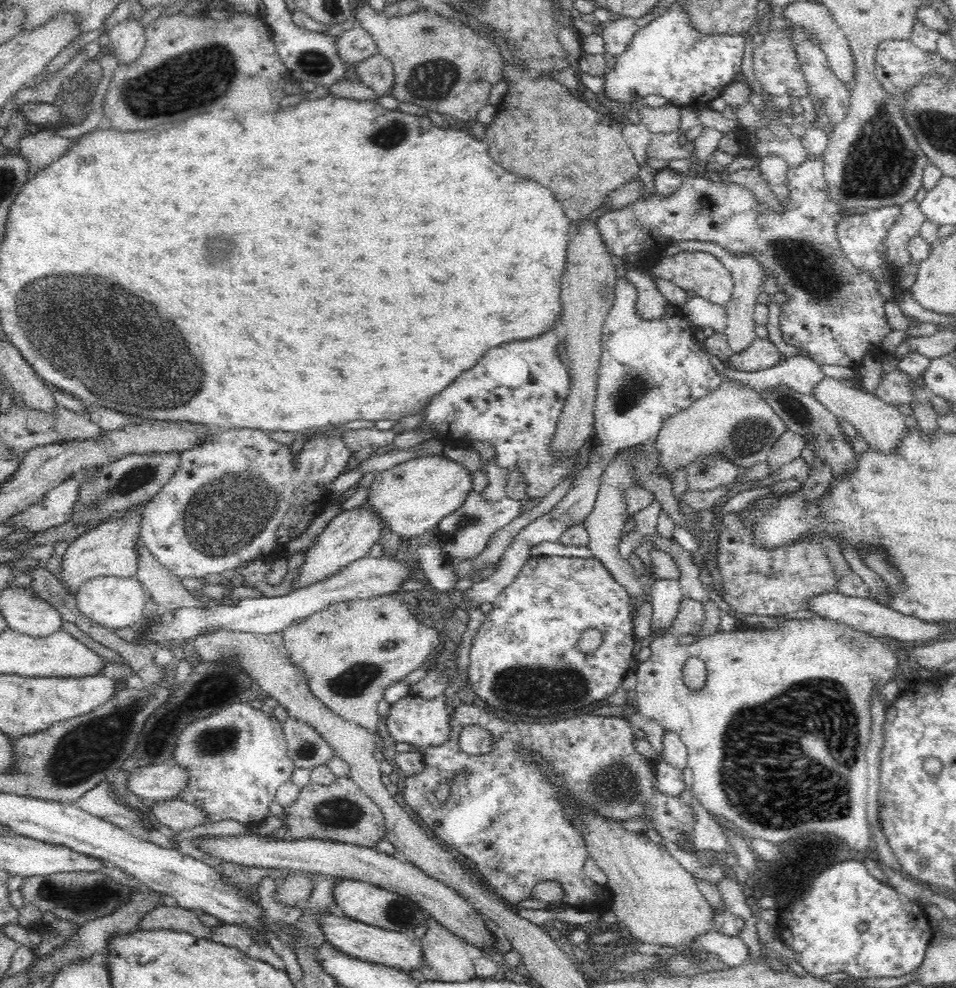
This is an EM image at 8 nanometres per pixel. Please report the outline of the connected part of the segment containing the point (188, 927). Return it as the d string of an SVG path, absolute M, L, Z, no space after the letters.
M157 907L138 921L137 930L172 930L211 939L211 928L205 926L193 910L180 907Z

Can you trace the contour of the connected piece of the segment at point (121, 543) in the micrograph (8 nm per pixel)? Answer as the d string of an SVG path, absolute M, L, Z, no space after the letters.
M132 506L132 513L117 521L107 521L85 532L72 541L64 552L60 579L63 587L73 595L83 582L101 576L134 577L138 571L138 553L135 546L140 541L142 506Z

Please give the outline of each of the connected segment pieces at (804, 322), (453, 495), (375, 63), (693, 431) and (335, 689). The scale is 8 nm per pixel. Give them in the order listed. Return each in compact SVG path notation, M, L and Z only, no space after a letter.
M822 157L806 159L800 166L788 170L790 204L781 204L783 213L761 210L761 203L754 199L749 189L732 182L716 182L705 177L686 176L682 185L669 196L652 194L640 197L624 208L614 209L603 214L598 220L598 229L604 239L604 245L616 256L636 256L642 254L638 265L642 268L664 255L664 250L674 240L705 240L714 242L730 253L750 253L754 255L764 269L764 278L774 274L778 291L787 292L791 299L780 305L779 326L786 344L796 346L808 352L810 358L819 365L846 366L858 372L866 355L876 356L881 362L890 355L882 351L882 340L892 331L886 315L886 299L879 293L877 282L869 272L858 270L843 253L838 242L838 222L842 222L850 212L832 202L823 173L825 162Z
M422 456L408 460L390 470L378 472L368 490L367 506L371 506L383 518L383 522L400 536L406 539L421 537L425 532L438 525L444 516L458 510L465 503L469 493L474 491L469 472L462 464L452 462L444 456Z
M380 53L354 64L361 84L371 88L378 96L390 95L395 82L393 64Z
M724 377L722 384L714 392L697 400L678 414L674 414L674 417L668 418L659 432L658 440L650 448L660 451L660 467L671 480L678 468L687 470L695 461L708 459L715 455L720 455L720 457L734 463L736 467L740 468L741 472L760 464L760 462L766 463L770 450L786 431L788 431L788 427L762 398L762 395L749 386L742 386L739 382Z
M382 595L327 606L308 618L294 622L281 633L289 659L305 674L311 693L318 701L347 721L374 732L379 719L378 703L384 698L386 688L418 670L440 642L440 633L423 623L421 617L414 617L404 600Z

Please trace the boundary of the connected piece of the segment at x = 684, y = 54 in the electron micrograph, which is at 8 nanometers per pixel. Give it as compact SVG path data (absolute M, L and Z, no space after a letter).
M674 2L664 10L658 18L639 28L631 38L626 50L615 56L615 63L604 75L604 95L610 100L623 102L628 107L638 98L656 95L677 107L702 108L714 98L722 97L722 92L733 82L734 76L740 72L744 58L746 40L740 34L722 35L707 34L698 31L691 22L691 14L683 8L681 2Z

